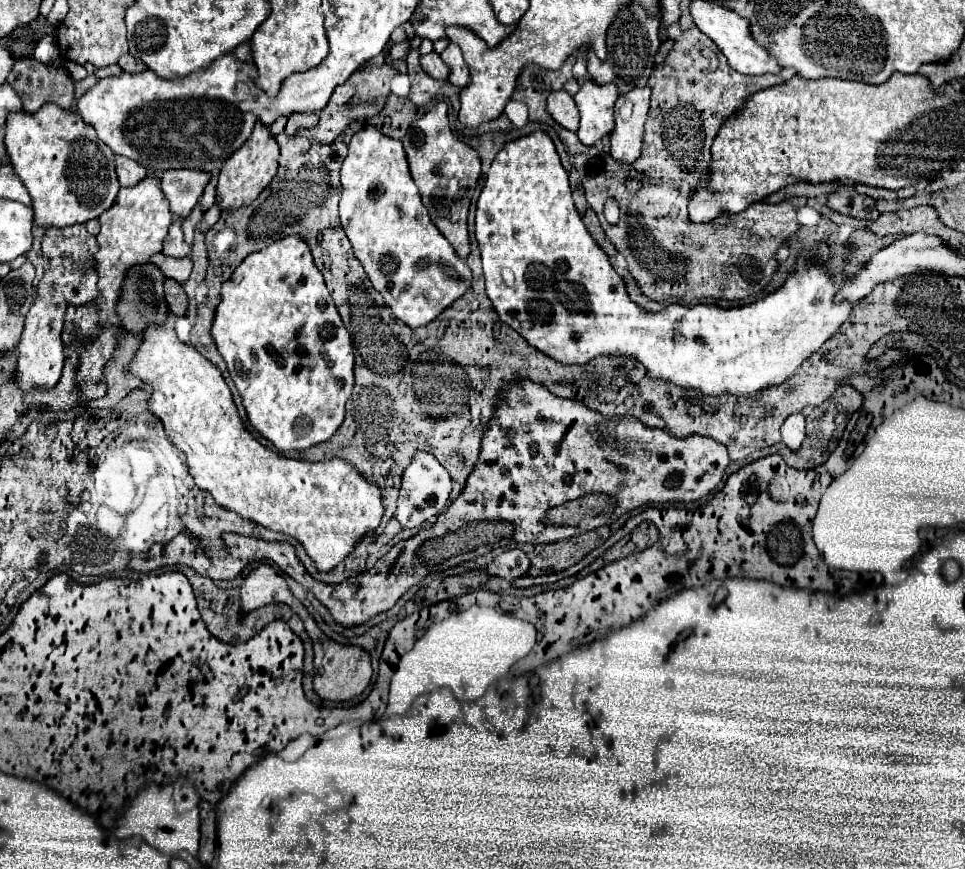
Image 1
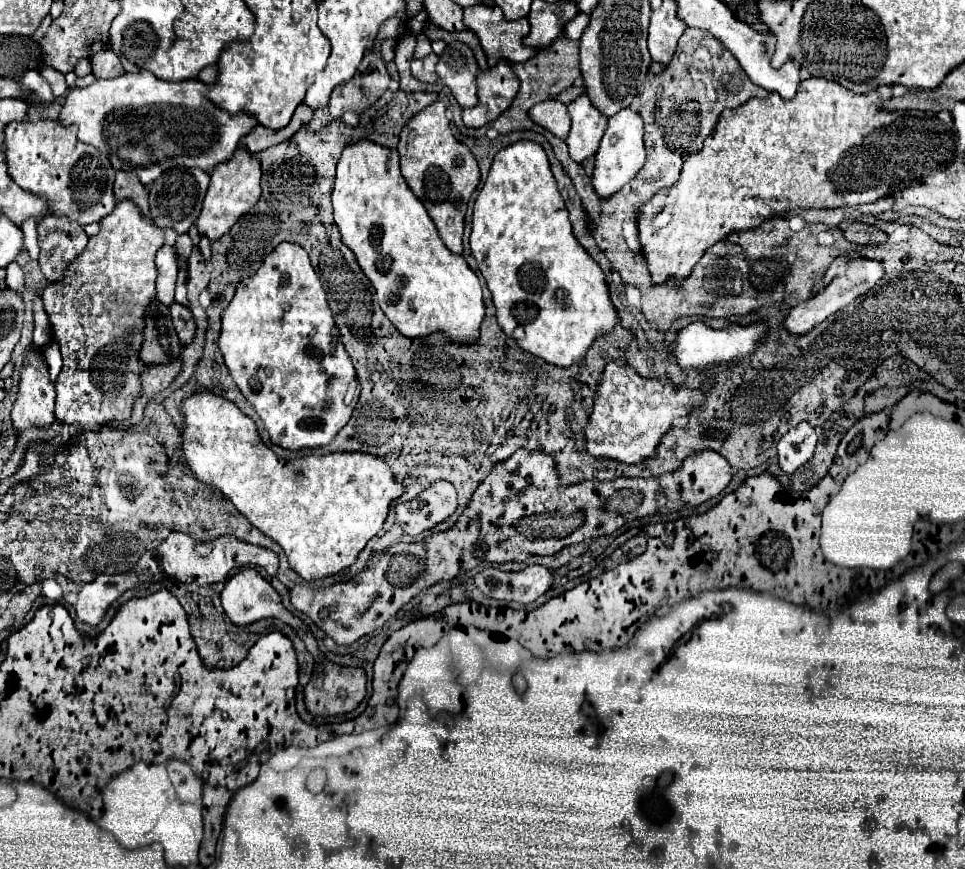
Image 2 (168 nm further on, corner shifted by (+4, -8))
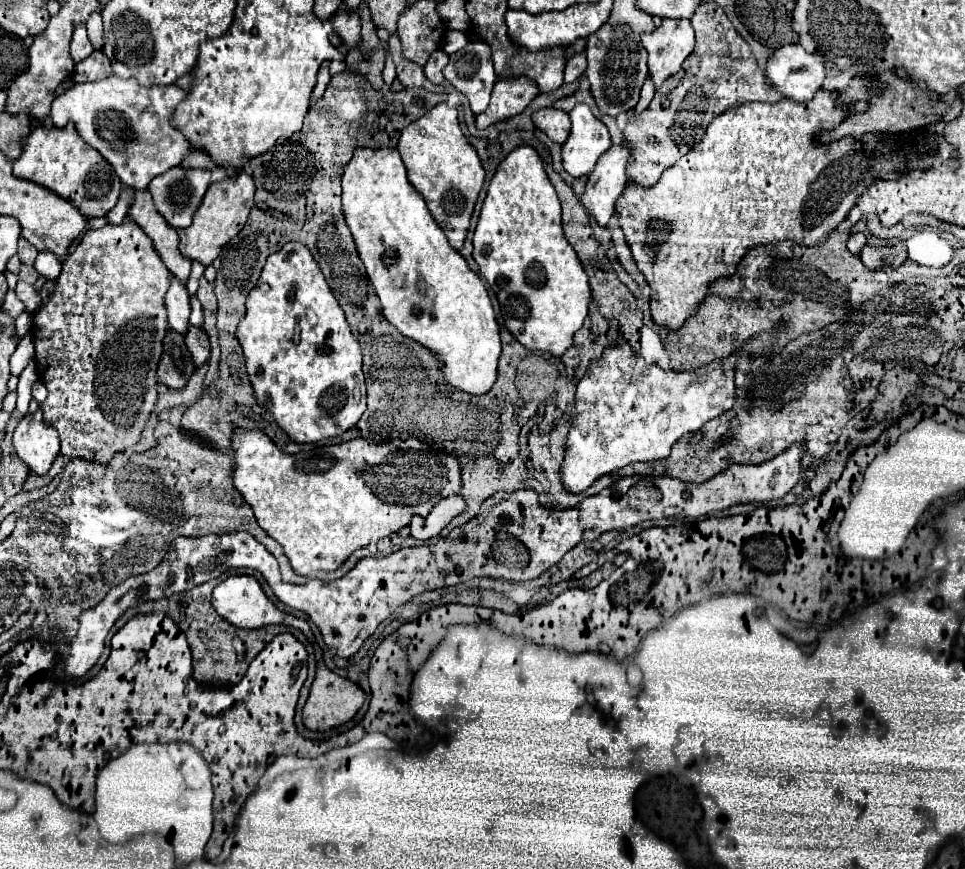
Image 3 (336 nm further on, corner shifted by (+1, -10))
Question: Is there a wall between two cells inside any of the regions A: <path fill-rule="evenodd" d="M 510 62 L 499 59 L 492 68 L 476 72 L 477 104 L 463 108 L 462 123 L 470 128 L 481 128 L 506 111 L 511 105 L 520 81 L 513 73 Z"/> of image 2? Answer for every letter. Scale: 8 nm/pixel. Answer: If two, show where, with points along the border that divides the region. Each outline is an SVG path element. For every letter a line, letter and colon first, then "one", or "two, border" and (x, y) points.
A: one

